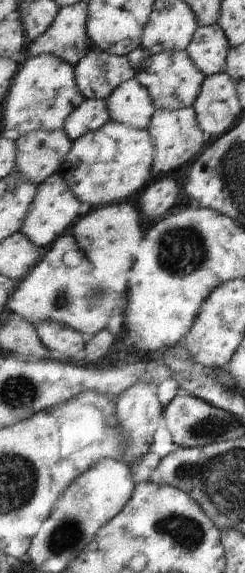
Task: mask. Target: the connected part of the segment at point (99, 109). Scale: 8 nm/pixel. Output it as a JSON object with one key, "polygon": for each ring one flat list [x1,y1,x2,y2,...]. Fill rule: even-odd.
{"polygon":[[106,98,84,99,66,119,62,130,74,142,90,131,97,131,110,120]]}

